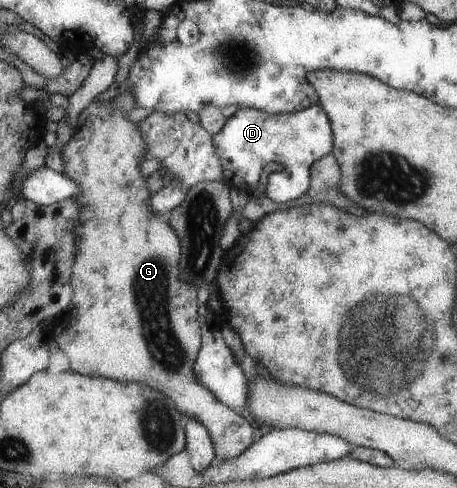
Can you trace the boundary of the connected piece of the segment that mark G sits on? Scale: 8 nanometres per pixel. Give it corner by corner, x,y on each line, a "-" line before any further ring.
113,99
108,101
91,101
83,111
79,113
77,122
74,126
75,132
72,134
69,142
61,146
63,163
63,174
70,177
71,180
79,183
81,192
75,195
72,199
79,205
80,217
78,220
78,226
75,228
74,233
76,236
76,252
73,266
73,285
74,296
72,302
61,312
58,317
58,322
51,324
49,332
53,334
53,340
58,344
60,350
65,352
66,356
70,359
71,369
73,373
79,373
82,375
92,377
105,377
116,381
127,383
143,383
150,386
152,389
158,389
165,396
176,404
177,410
189,417
195,417
200,420
209,431
212,438
216,456
220,459
232,459
245,452
253,444
253,426
237,414
237,410
233,412
231,407
223,404
210,391
201,384
194,373
195,359
198,358
198,352
202,348
202,331
201,320
198,316
197,305
197,287
190,285
189,281
182,279
182,268
180,267
180,260
182,256
182,244
180,238
176,233
175,228
167,222
167,216
159,216
152,211
152,196
149,189
147,189
147,177
141,175
141,163
143,160
151,159
146,158
148,152
148,146
144,141
142,130
137,123
133,123
128,117
128,112
123,109
113,107

